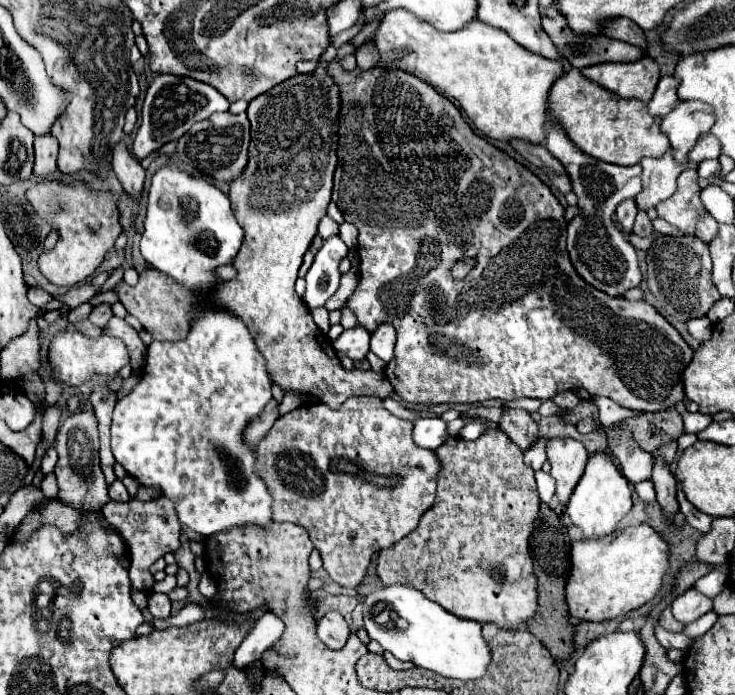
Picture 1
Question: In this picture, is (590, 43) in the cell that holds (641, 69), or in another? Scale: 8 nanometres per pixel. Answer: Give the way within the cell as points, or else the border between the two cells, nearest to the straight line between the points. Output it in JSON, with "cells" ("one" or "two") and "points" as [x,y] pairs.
{"cells":"two","points":[[581,71],[584,68],[587,68],[588,66],[595,66],[596,64],[603,64],[606,62],[635,62],[636,60],[641,60],[646,55]]}

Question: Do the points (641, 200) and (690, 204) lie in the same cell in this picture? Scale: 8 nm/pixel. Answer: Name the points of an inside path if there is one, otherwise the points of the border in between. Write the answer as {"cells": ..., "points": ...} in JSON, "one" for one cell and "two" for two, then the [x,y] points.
{"cells":"two","points":[[655,207],[659,203],[662,203],[664,200],[670,198],[672,194],[674,194],[677,188],[678,176],[680,176],[682,172],[696,168]]}

